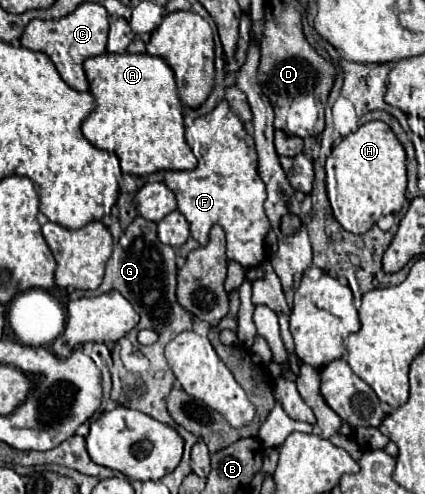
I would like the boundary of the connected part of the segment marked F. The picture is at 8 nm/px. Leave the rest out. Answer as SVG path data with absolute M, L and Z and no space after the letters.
M221 101L219 107L215 107L211 113L197 117L187 129L185 129L187 143L193 151L193 155L199 159L199 165L191 171L165 171L165 185L175 193L177 197L177 211L187 219L191 227L191 237L197 239L201 245L209 241L209 231L217 223L223 227L227 237L227 259L239 263L243 269L257 267L261 261L265 261L265 235L271 229L271 223L267 223L267 215L263 209L265 203L265 183L257 173L257 151L251 135L247 133L243 121L229 109L227 101Z

